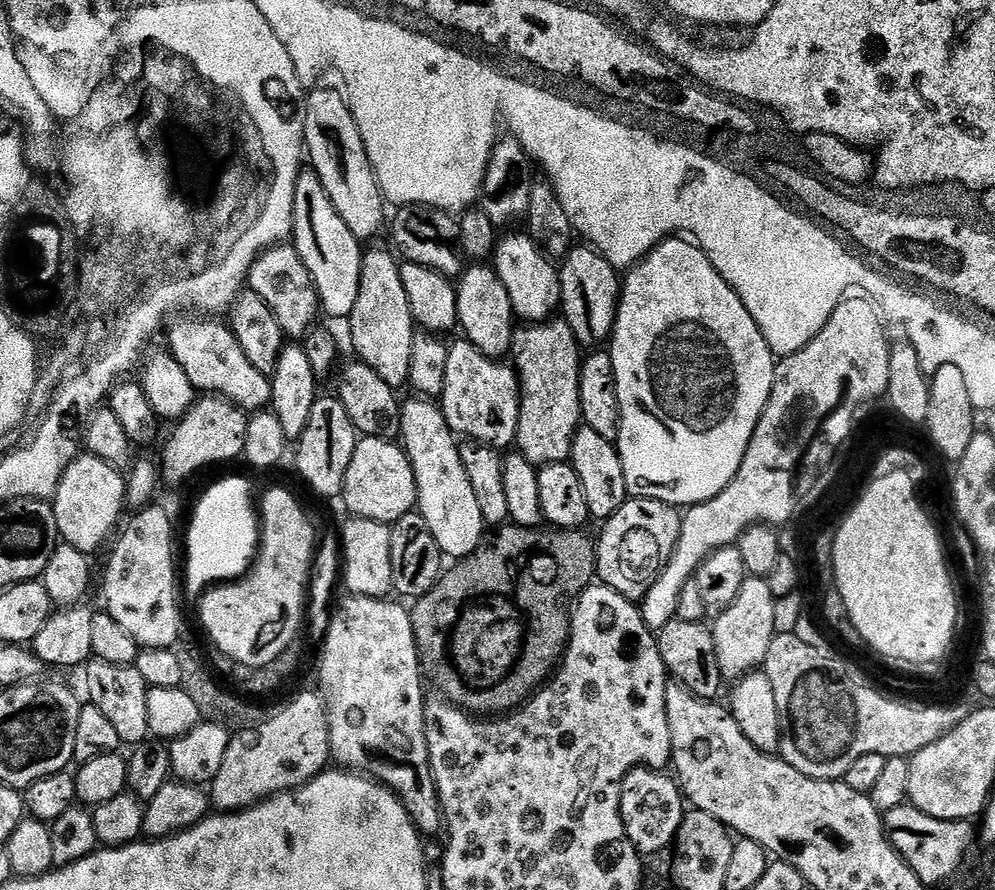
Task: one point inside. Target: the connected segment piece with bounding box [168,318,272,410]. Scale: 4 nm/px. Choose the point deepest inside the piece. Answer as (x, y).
(203, 347)

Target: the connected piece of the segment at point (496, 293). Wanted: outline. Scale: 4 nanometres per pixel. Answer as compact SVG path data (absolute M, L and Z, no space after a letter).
M472 266L457 283L457 325L462 328L467 343L489 359L501 359L512 347L514 323L512 311L514 305L509 299L509 292L501 284L495 271L488 266Z

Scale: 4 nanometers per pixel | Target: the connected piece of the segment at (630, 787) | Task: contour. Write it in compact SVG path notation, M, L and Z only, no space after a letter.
M637 766L624 779L619 793L625 839L642 856L654 854L666 845L669 847L686 817L686 798L679 783L672 776L664 776L648 767Z

